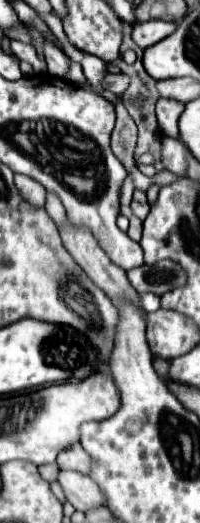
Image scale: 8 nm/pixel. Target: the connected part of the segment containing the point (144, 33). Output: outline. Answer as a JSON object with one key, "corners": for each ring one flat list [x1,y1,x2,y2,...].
{"corners":[[149,20,149,22,135,22,133,24,133,40,141,48,149,48,163,38,171,36,177,30,179,22,165,22,165,20]]}

